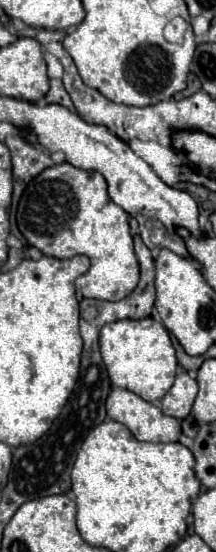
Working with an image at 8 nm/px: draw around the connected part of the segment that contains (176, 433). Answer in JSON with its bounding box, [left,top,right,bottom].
[106,388,182,442]

